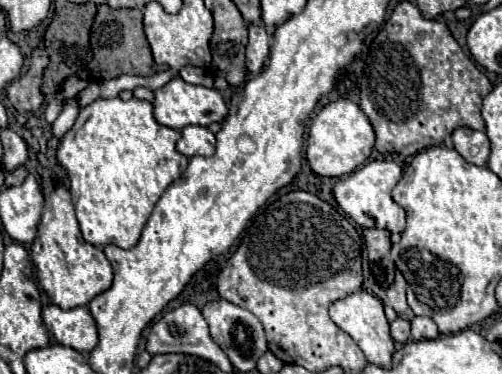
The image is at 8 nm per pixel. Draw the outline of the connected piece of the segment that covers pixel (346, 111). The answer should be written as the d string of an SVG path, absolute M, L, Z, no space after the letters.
M336 100L326 104L314 118L308 134L306 158L310 168L320 176L344 176L358 168L372 152L374 128L362 108L352 100Z

